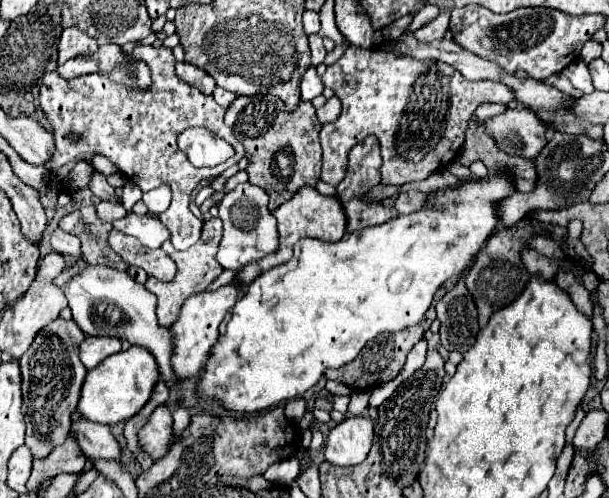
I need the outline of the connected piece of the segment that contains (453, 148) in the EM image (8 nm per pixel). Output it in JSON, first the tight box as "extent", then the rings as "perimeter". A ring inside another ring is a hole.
{"extent":[320,45,512,185],"perimeter":[[[350,45],[346,53],[330,67],[326,67],[326,73],[322,75],[322,81],[326,87],[334,91],[334,95],[342,101],[342,113],[336,121],[322,125],[320,141],[324,149],[322,157],[322,181],[330,185],[338,185],[346,173],[348,153],[350,149],[364,141],[368,135],[376,135],[382,149],[382,183],[388,185],[402,185],[410,181],[422,181],[432,171],[446,167],[450,161],[456,159],[462,143],[464,133],[468,127],[470,115],[476,111],[476,107],[484,101],[498,101],[498,103],[510,103],[512,93],[506,89],[506,85],[496,81],[466,81],[454,67],[450,67],[444,61],[422,61],[408,55],[396,55],[394,51],[386,51],[382,45],[374,49],[358,49]]]}

